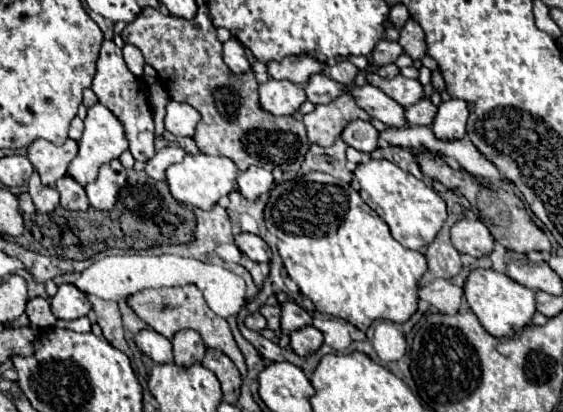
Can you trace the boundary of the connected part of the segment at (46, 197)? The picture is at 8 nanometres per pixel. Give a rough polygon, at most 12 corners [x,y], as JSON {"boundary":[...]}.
{"boundary":[[37,174],[29,178],[29,194],[37,212],[59,206],[57,190],[41,186]]}

